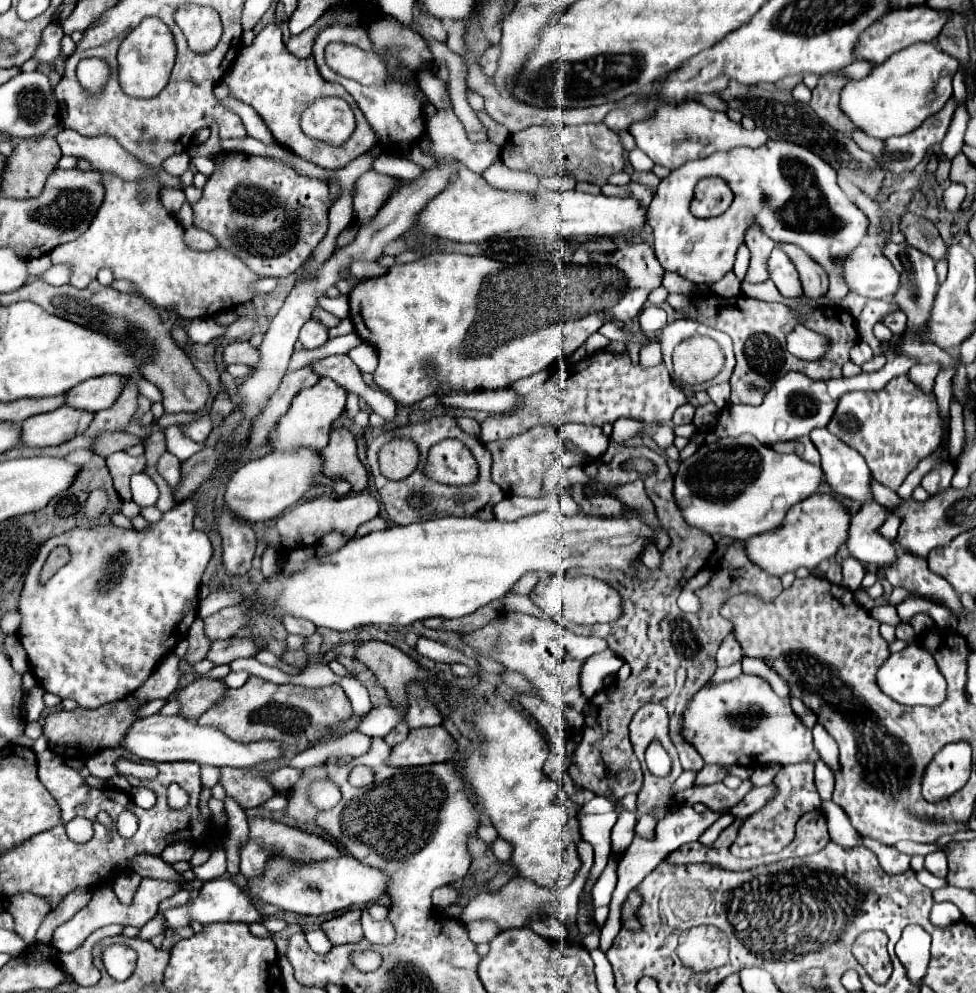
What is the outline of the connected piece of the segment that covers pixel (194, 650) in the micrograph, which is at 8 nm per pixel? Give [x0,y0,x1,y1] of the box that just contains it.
[183,619,211,665]

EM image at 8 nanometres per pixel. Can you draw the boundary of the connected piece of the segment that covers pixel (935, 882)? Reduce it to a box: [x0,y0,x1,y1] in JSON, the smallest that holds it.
[916,869,946,889]

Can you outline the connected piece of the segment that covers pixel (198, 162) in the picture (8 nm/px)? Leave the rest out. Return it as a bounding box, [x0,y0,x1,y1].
[191,157,215,177]

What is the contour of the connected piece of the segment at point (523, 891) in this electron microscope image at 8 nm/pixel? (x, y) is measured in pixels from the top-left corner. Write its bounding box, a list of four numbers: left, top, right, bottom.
[461,877,557,931]

